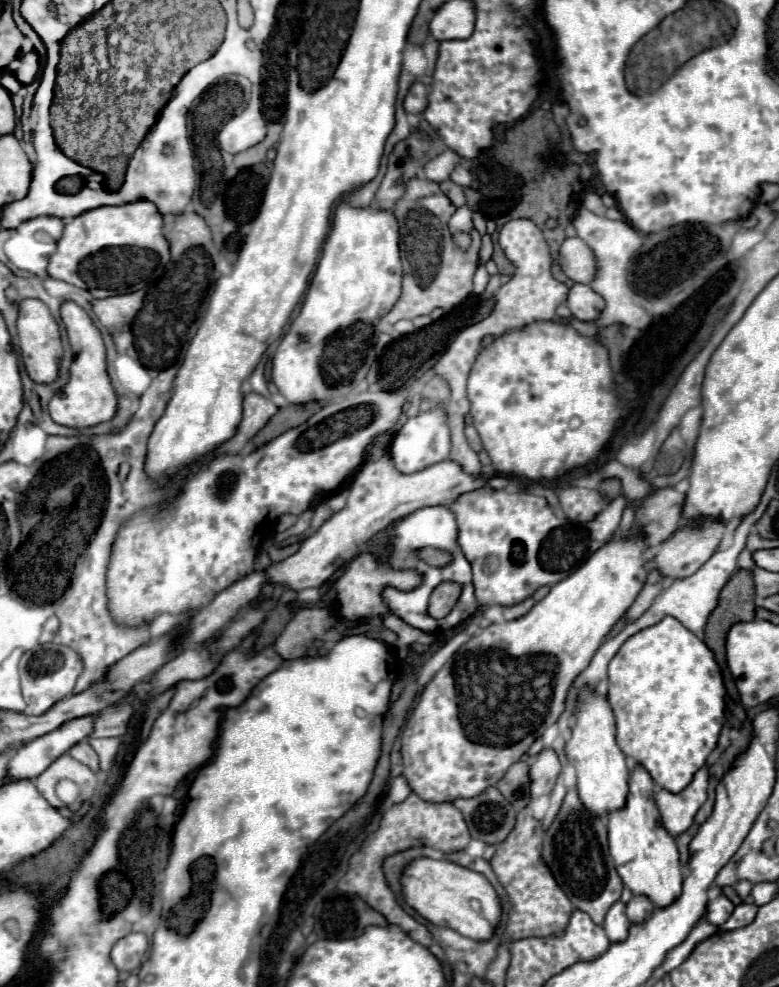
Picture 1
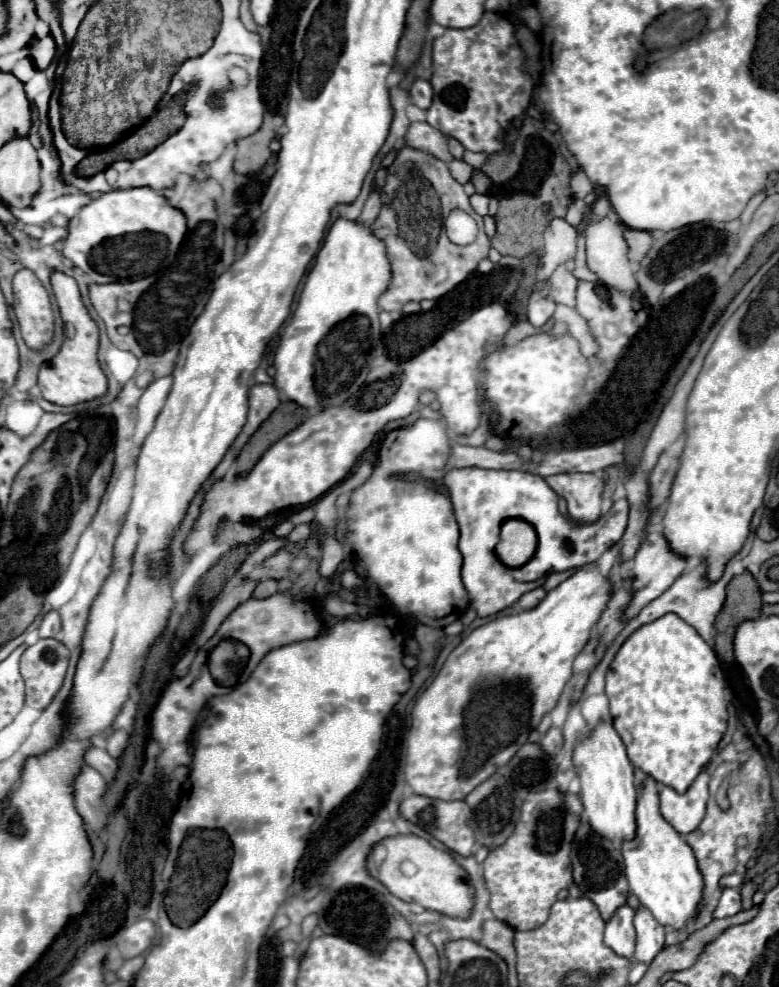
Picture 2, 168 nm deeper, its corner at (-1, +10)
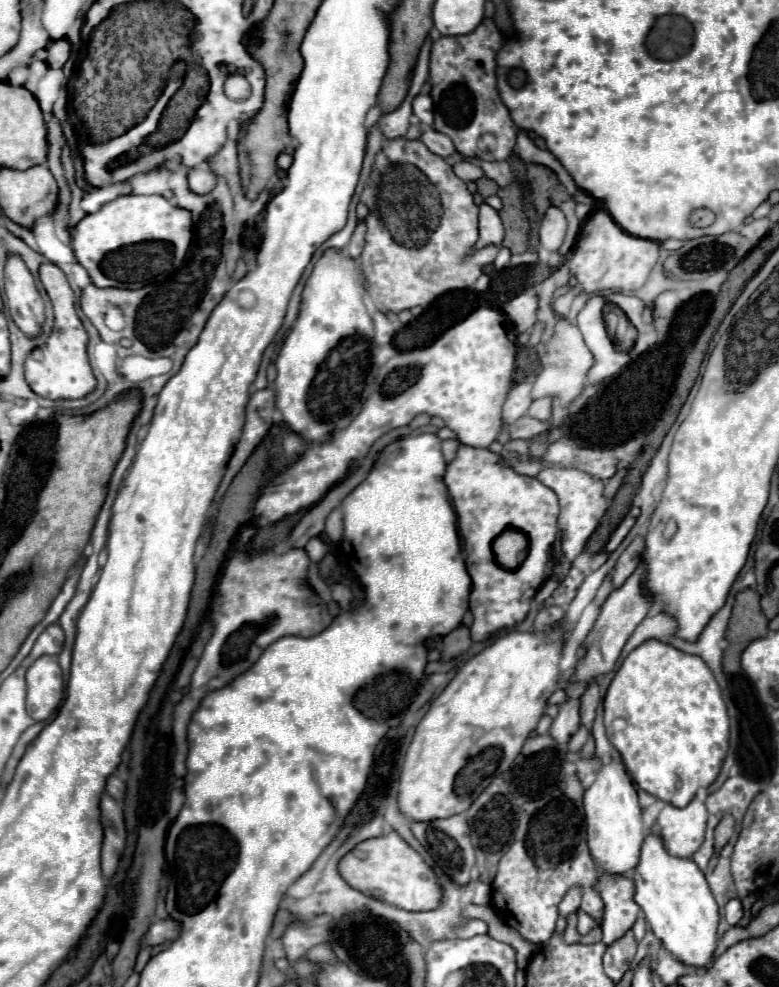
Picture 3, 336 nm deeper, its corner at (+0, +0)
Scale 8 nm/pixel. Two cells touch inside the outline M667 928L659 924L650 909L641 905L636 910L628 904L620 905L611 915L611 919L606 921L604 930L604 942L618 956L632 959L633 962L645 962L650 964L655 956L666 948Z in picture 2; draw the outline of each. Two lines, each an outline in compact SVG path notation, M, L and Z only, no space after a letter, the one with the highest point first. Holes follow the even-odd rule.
M628 904L620 905L611 915L611 919L606 921L604 930L604 942L618 956L633 959L636 944L636 930L633 924L635 909Z
M643 905L635 910L633 924L636 930L636 944L632 960L650 964L655 956L666 948L667 928L659 924L650 909Z

